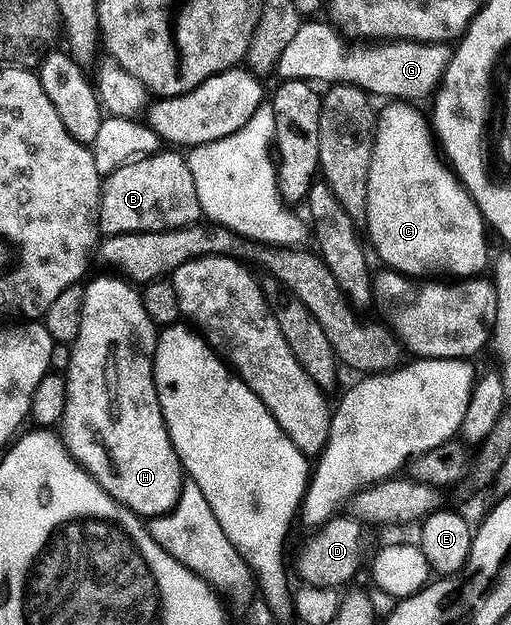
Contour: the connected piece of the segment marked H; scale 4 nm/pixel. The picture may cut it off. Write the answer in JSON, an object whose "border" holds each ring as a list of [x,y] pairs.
{"border":[[[123,276],[89,281],[82,308],[82,324],[72,346],[72,363],[66,377],[68,395],[62,423],[64,446],[85,472],[118,505],[151,520],[172,512],[183,492],[186,475],[178,452],[170,440],[156,387],[156,339],[158,328],[146,316],[143,293]]]}

